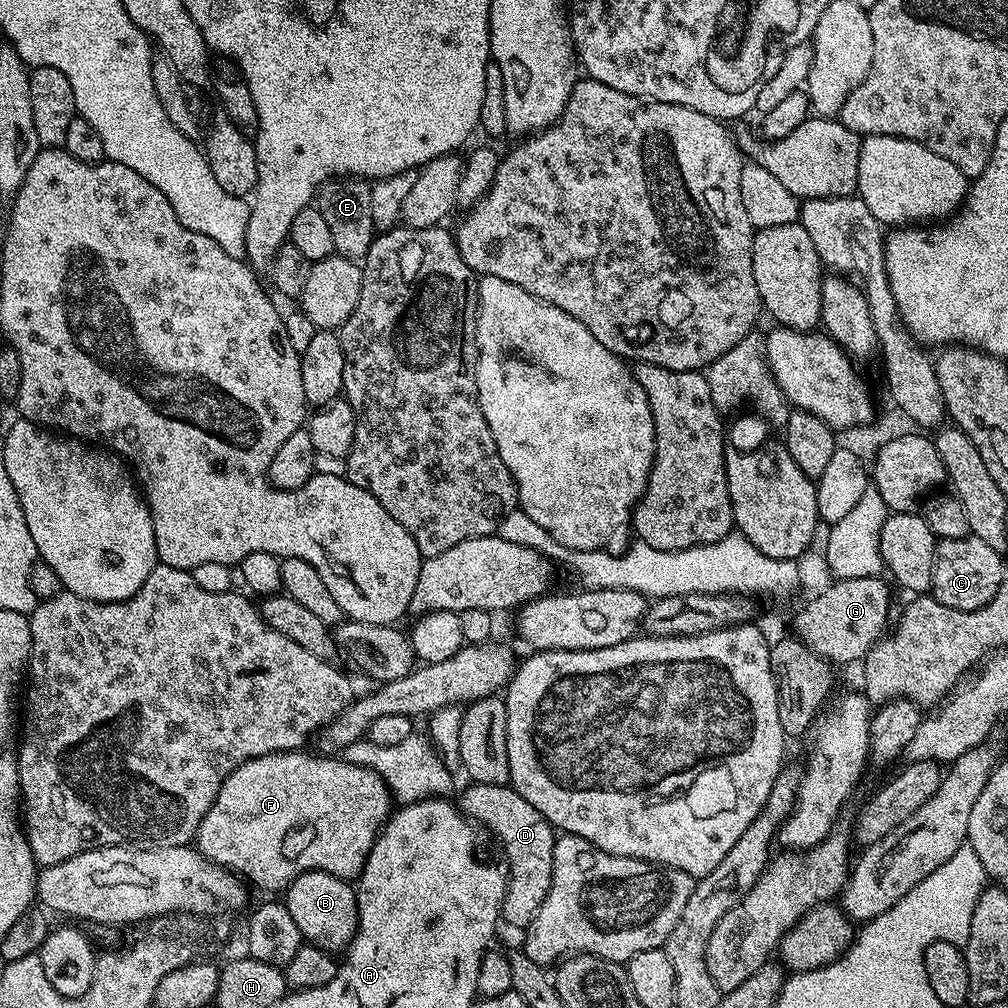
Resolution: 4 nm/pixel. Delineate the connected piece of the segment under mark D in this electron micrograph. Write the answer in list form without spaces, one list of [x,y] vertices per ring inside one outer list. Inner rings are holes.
[[[472,782],[467,786],[469,788],[458,799],[460,811],[475,821],[481,829],[489,828],[496,835],[496,840],[508,859],[508,885],[504,898],[500,901],[503,923],[513,924],[519,930],[527,929],[538,914],[542,902],[546,902],[546,894],[550,890],[557,833],[552,823],[541,812],[534,810],[534,806],[530,806],[530,802],[526,802],[526,798],[522,798],[522,794],[518,794],[508,784]]]

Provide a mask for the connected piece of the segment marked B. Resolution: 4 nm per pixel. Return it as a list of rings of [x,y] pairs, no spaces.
[[[304,872],[293,884],[288,885],[286,903],[290,918],[294,918],[301,937],[307,943],[333,954],[343,953],[351,944],[356,933],[358,910],[356,890],[349,881],[325,872]]]

